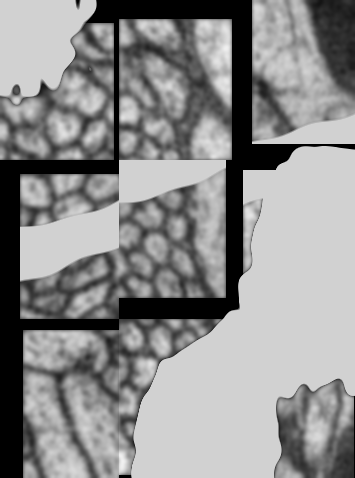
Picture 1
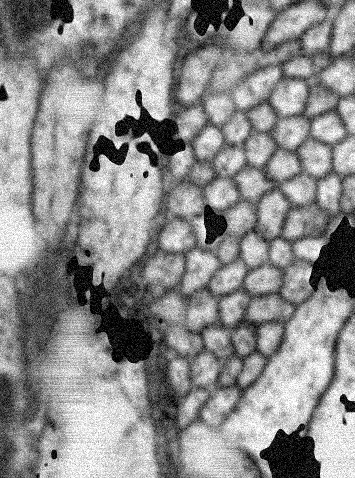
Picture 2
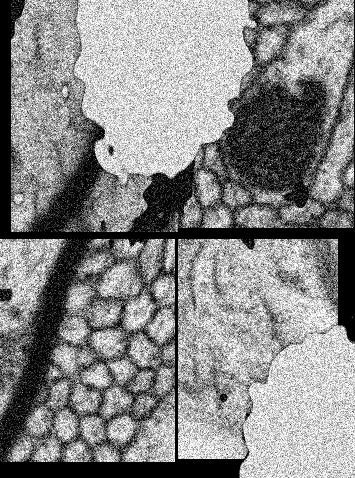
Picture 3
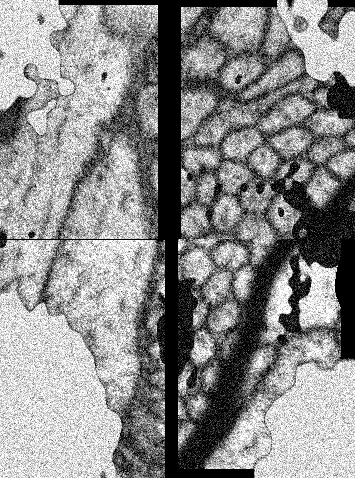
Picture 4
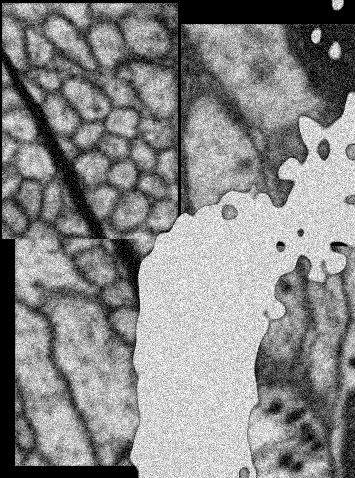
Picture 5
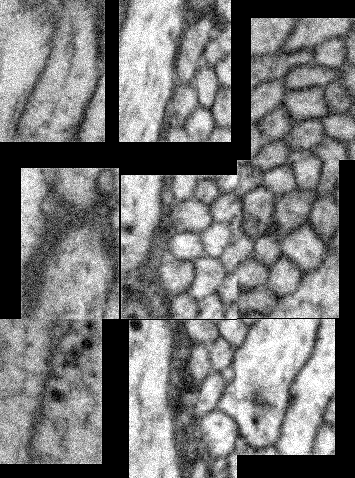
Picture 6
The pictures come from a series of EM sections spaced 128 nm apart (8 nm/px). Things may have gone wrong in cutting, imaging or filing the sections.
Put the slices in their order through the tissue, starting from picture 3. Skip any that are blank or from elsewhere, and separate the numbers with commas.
3, 6, 2, 5, 1, 4

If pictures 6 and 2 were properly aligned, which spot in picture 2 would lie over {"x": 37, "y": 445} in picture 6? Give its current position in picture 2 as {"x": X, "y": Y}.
{"x": 55, "y": 466}

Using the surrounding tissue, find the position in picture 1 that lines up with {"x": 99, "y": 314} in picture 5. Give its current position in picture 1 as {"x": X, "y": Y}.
{"x": 95, "y": 362}

